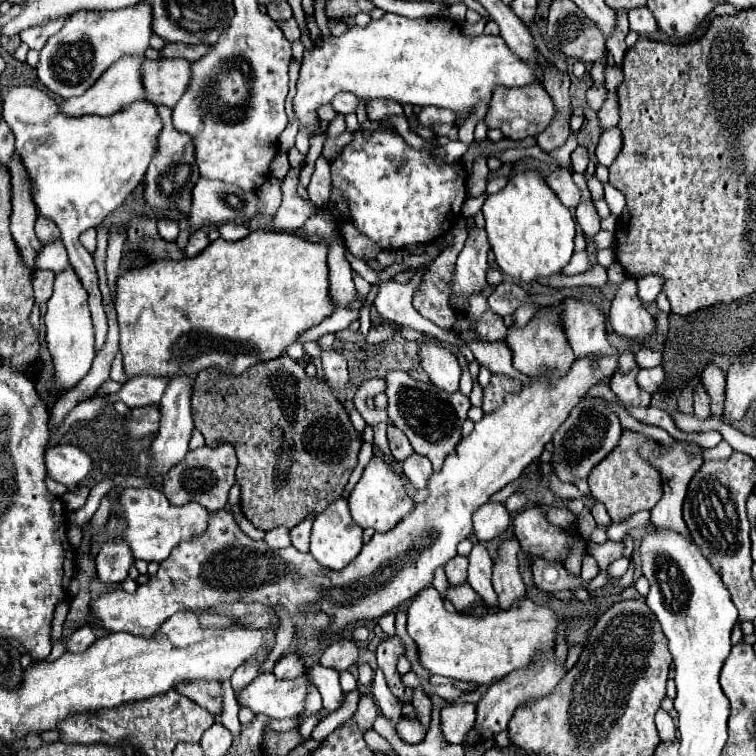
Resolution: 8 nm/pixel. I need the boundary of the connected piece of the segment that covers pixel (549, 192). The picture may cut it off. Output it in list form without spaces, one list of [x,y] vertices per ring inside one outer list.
[[[527,169],[515,173],[499,193],[485,199],[483,215],[495,261],[503,273],[529,283],[537,277],[559,273],[569,263],[573,255],[575,221],[559,197],[553,195],[553,189],[545,185],[545,177],[539,171]]]

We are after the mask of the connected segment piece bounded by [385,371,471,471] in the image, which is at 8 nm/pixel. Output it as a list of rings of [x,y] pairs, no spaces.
[[[389,371],[385,383],[387,383],[385,395],[389,397],[389,407],[387,407],[389,417],[407,435],[415,453],[425,455],[433,463],[433,469],[439,471],[443,467],[445,457],[453,453],[455,445],[461,439],[461,429],[459,429],[461,417],[457,413],[467,413],[467,409],[471,407],[469,397],[463,395],[461,391],[447,393],[435,387],[431,381],[429,383],[415,381],[405,371]]]

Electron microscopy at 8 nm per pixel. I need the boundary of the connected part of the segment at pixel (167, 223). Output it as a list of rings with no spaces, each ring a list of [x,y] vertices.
[[[159,219],[157,221],[157,229],[159,229],[159,235],[165,241],[175,241],[177,239],[177,233],[179,233],[177,221],[173,221],[173,219]]]

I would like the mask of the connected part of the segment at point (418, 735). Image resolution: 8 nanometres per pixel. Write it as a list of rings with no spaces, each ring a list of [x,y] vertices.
[[[401,717],[397,723],[397,735],[401,737],[401,741],[413,745],[413,743],[419,743],[423,739],[423,727],[419,725],[417,719]]]

